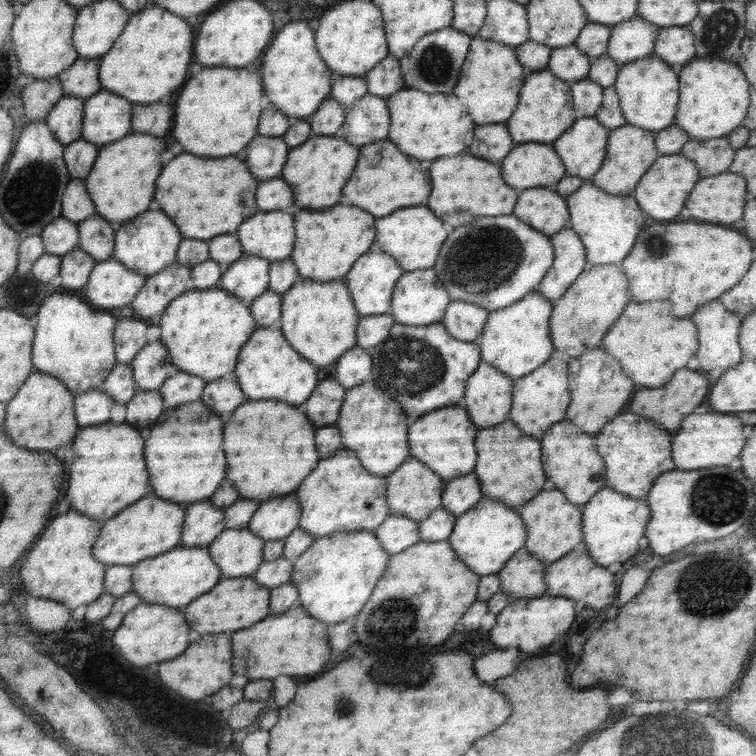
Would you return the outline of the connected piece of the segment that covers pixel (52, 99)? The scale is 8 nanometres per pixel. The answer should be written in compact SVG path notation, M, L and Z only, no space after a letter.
M58 77L35 80L21 89L26 116L33 120L45 119L52 107L65 96Z

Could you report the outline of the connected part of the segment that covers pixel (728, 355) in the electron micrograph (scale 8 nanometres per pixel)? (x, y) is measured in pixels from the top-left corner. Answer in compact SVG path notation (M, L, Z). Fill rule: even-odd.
M713 300L702 305L702 308L697 308L692 320L698 328L700 350L696 351L698 354L695 354L695 356L700 360L702 370L710 372L714 368L722 368L722 370L727 371L728 368L734 368L736 364L745 358L742 350L740 350L740 344L738 344L741 319L736 313L724 308L720 301Z

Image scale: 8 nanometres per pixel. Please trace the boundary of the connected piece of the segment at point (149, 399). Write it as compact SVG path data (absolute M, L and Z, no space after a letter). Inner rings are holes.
M137 391L126 403L126 418L124 422L138 428L138 430L148 428L148 426L155 424L165 410L160 391Z

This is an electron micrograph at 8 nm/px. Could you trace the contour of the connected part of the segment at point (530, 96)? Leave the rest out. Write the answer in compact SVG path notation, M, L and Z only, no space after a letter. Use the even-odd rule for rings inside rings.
M548 70L528 72L520 89L518 106L508 120L508 130L516 145L524 144L524 142L542 142L542 144L550 145L576 120L569 84L558 79Z

